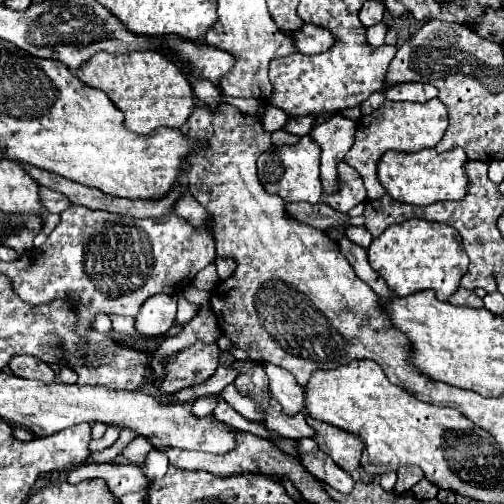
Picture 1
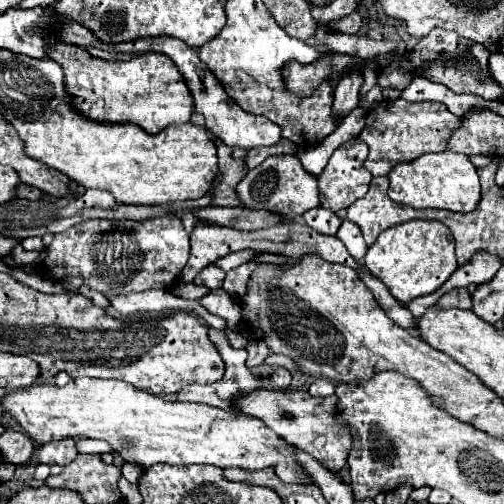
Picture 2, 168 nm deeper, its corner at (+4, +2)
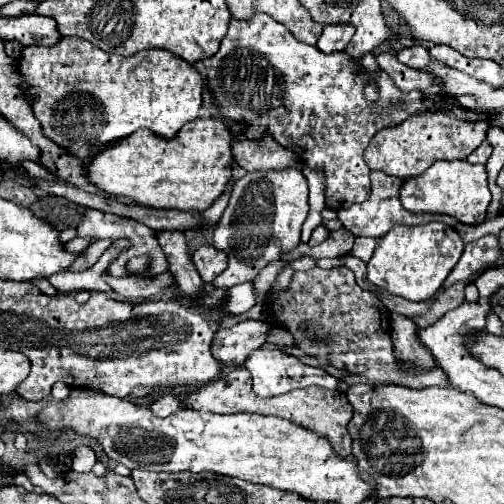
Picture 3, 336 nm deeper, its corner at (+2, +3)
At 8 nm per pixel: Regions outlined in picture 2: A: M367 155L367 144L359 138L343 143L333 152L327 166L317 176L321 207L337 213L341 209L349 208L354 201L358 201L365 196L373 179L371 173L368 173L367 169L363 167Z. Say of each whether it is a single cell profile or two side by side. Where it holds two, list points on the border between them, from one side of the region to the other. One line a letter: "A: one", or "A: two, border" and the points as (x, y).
A: one

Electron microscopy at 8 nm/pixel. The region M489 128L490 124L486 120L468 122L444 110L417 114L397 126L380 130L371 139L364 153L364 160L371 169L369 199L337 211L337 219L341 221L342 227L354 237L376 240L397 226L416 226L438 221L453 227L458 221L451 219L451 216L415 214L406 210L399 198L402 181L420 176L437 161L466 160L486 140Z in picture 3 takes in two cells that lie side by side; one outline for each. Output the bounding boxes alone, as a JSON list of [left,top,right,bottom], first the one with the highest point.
[[364,110,489,181],[337,171,458,239]]

